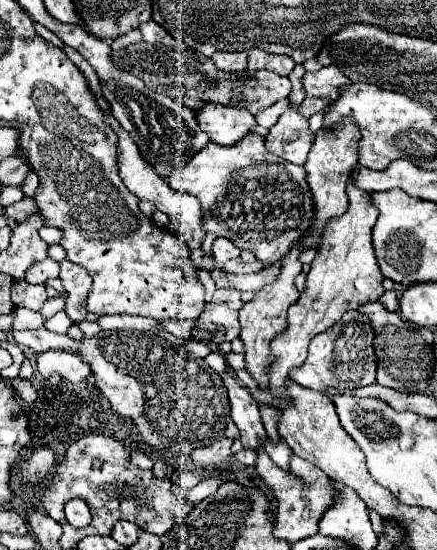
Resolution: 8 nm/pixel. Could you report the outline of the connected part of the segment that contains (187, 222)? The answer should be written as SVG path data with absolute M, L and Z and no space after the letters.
M66 46L64 52L66 52L68 58L80 68L80 72L88 78L90 88L92 88L92 92L96 94L98 104L100 104L104 116L108 118L108 122L112 124L112 128L116 128L116 134L120 136L120 140L118 140L118 144L120 144L120 178L124 180L124 184L126 184L138 198L150 200L160 212L164 212L164 214L170 216L169 230L176 234L182 242L186 242L186 246L188 246L190 251L190 260L194 262L196 268L206 270L206 272L216 270L218 264L214 262L214 258L212 258L212 256L206 256L206 252L202 250L202 242L204 242L206 230L202 228L202 218L204 218L204 214L202 214L202 206L200 206L198 198L196 198L196 196L190 196L190 194L184 194L184 192L178 192L178 190L172 190L172 188L168 186L166 180L160 180L160 176L156 176L156 172L152 172L152 168L148 168L148 164L144 164L144 160L140 160L140 152L136 152L136 144L132 144L132 140L128 140L128 132L124 132L124 130L120 128L120 124L116 124L116 122L112 120L112 112L108 112L108 104L104 104L104 96L100 96L100 80L98 80L98 76L92 72L92 66L90 66L76 50L72 50L72 48Z

